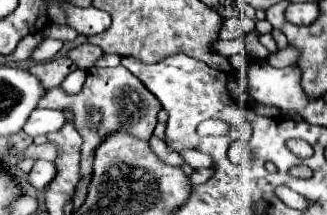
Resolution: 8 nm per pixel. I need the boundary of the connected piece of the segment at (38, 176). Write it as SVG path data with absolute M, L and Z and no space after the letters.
M36 160L34 166L32 166L32 170L30 170L30 174L28 174L28 182L34 188L44 190L52 182L54 176L56 176L56 168L54 168L52 162L48 162L48 160Z

